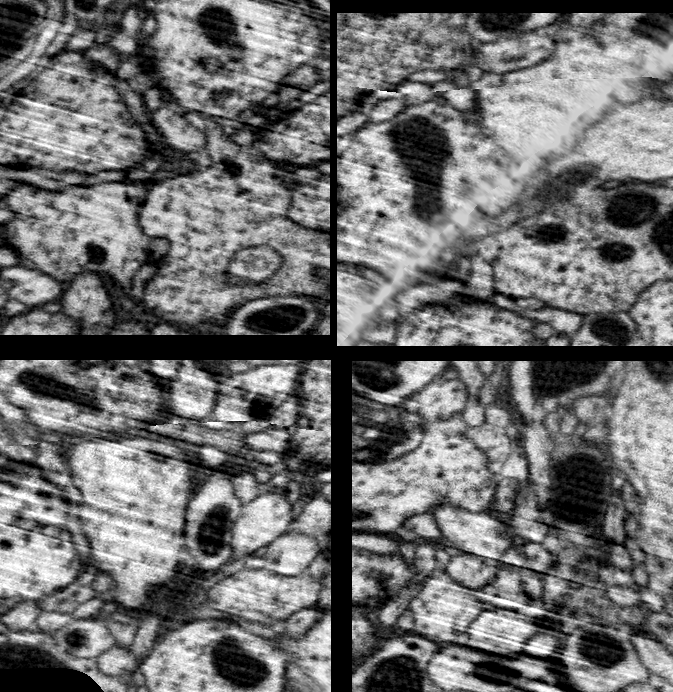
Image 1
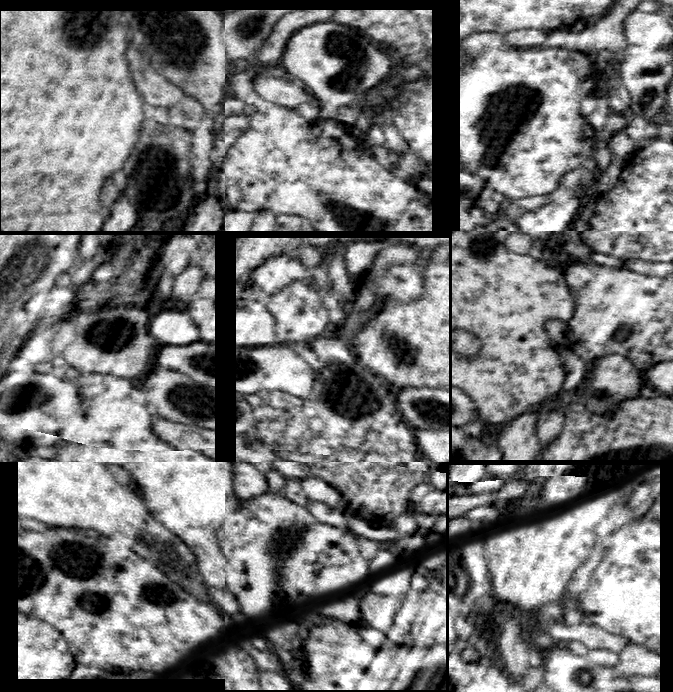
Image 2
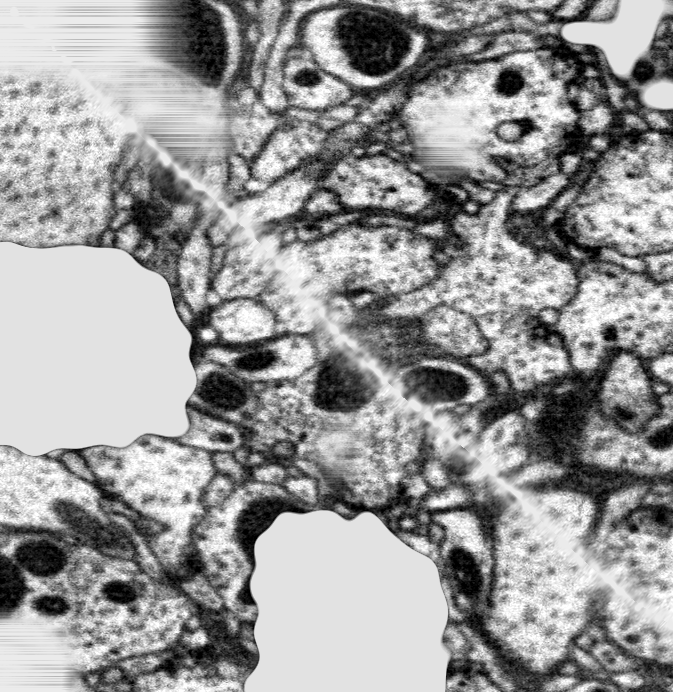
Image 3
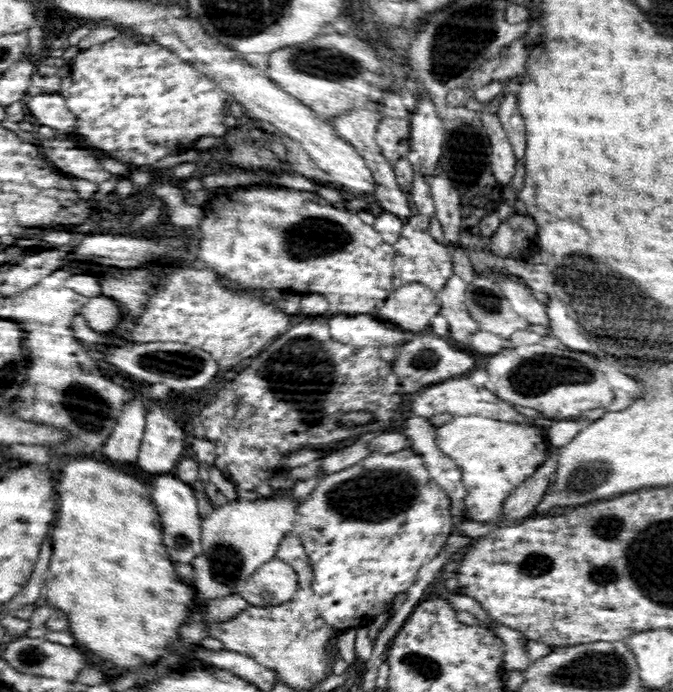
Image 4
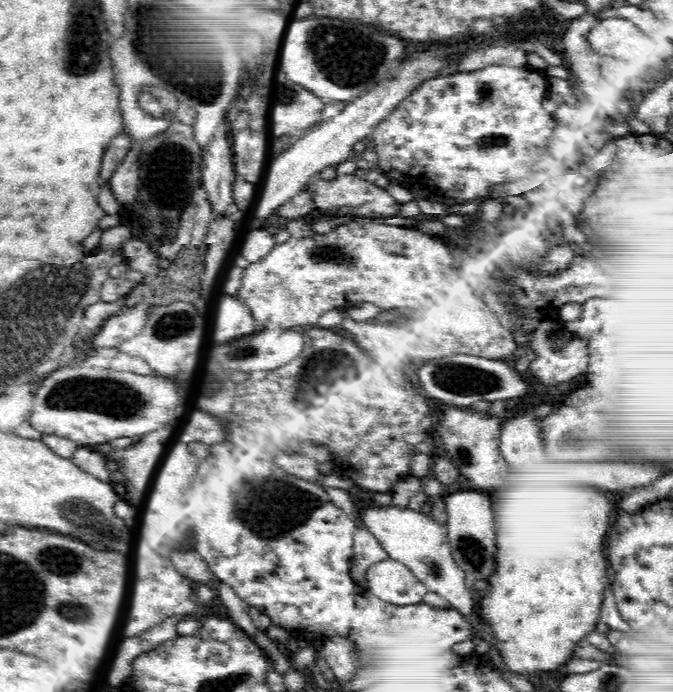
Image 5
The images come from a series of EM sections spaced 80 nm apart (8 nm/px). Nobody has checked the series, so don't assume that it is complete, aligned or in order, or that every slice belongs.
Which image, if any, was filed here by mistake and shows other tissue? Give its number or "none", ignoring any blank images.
none

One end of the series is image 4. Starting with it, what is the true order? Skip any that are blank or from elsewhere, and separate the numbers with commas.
4, 5, 3, 1, 2

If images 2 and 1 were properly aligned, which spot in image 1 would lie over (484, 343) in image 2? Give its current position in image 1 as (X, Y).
(231, 259)

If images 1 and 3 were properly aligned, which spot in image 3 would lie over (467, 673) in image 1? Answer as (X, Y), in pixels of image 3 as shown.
(275, 362)

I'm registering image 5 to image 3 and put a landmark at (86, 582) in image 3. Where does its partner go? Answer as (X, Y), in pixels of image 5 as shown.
(111, 588)

